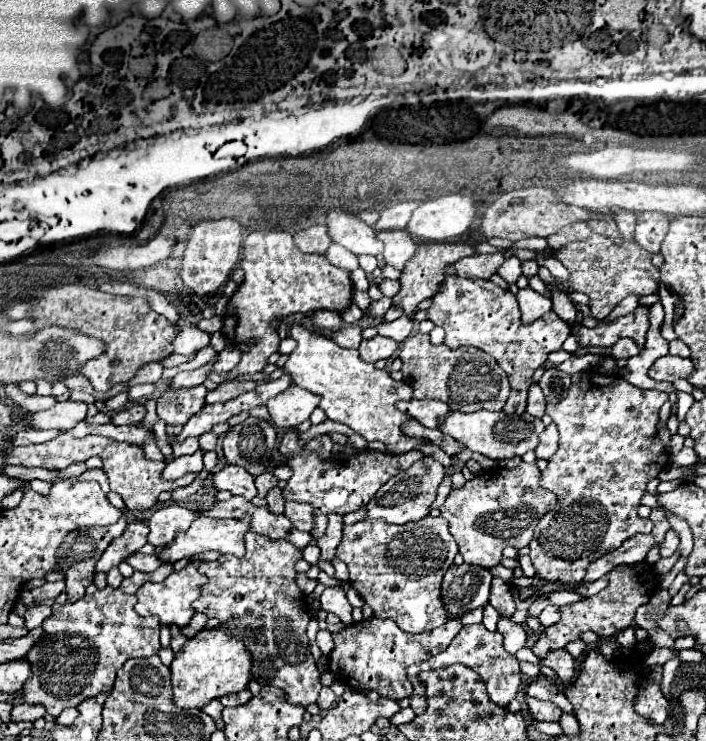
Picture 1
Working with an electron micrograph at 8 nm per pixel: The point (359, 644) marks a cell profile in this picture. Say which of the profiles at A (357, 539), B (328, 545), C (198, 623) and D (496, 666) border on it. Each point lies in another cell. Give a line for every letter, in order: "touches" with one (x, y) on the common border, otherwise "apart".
A: touches (405, 630)
B: apart
C: apart
D: touches (426, 660)

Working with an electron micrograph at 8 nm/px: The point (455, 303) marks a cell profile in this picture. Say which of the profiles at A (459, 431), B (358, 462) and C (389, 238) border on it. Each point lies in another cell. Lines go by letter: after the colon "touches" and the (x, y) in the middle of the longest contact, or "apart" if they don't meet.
A: touches (513, 413)
B: apart
C: apart

